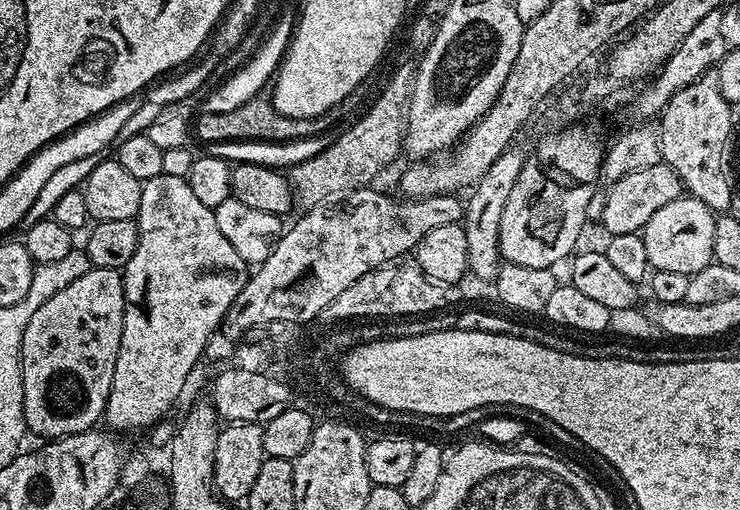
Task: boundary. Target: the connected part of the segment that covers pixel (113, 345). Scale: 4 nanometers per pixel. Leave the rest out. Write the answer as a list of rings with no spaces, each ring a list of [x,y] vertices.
[[[91,268],[82,278],[74,278],[70,286],[58,290],[54,298],[44,300],[38,310],[34,310],[34,318],[26,322],[26,334],[22,334],[20,347],[20,373],[22,374],[22,390],[24,391],[24,423],[27,431],[36,436],[44,436],[45,441],[61,440],[64,436],[73,436],[79,432],[89,431],[95,420],[99,421],[104,414],[104,407],[110,394],[110,386],[114,378],[114,366],[118,358],[118,346],[122,342],[122,322],[124,321],[124,277],[114,268]]]

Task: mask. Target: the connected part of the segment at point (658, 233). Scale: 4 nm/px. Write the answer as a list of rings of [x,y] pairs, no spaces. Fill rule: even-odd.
[[[687,194],[662,206],[662,210],[658,210],[658,214],[654,214],[642,230],[649,265],[655,270],[671,270],[673,274],[693,276],[713,263],[715,221],[716,216],[705,204]]]

